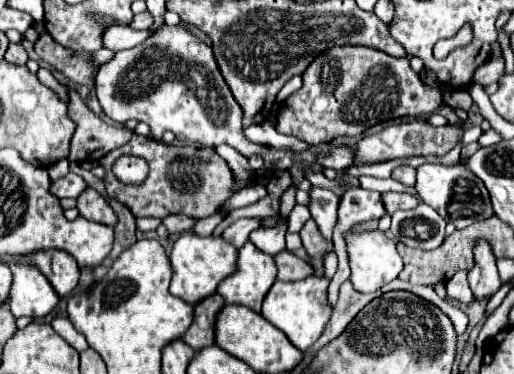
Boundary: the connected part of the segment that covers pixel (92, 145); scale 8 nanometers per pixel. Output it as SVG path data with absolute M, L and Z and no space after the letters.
M67 87L69 115L77 123L77 131L71 141L69 161L99 161L105 153L125 145L133 131L127 127L113 127L101 121L83 99L75 99L75 89Z

